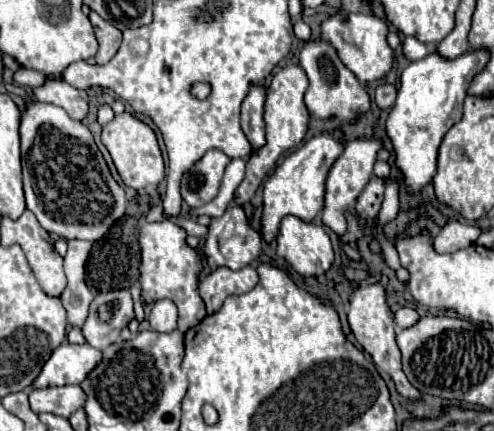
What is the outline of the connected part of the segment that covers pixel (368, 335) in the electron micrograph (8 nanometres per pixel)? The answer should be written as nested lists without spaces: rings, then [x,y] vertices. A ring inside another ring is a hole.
[[[377,281],[373,285],[359,285],[355,289],[355,293],[351,295],[351,301],[349,301],[347,323],[349,323],[349,329],[353,331],[357,343],[365,349],[365,353],[371,355],[377,369],[391,375],[391,379],[397,385],[397,391],[405,399],[421,399],[421,393],[407,381],[407,377],[401,369],[401,353],[399,353],[399,347],[395,343],[393,317],[391,317],[391,309],[387,307],[387,301],[385,301],[385,281]]]

